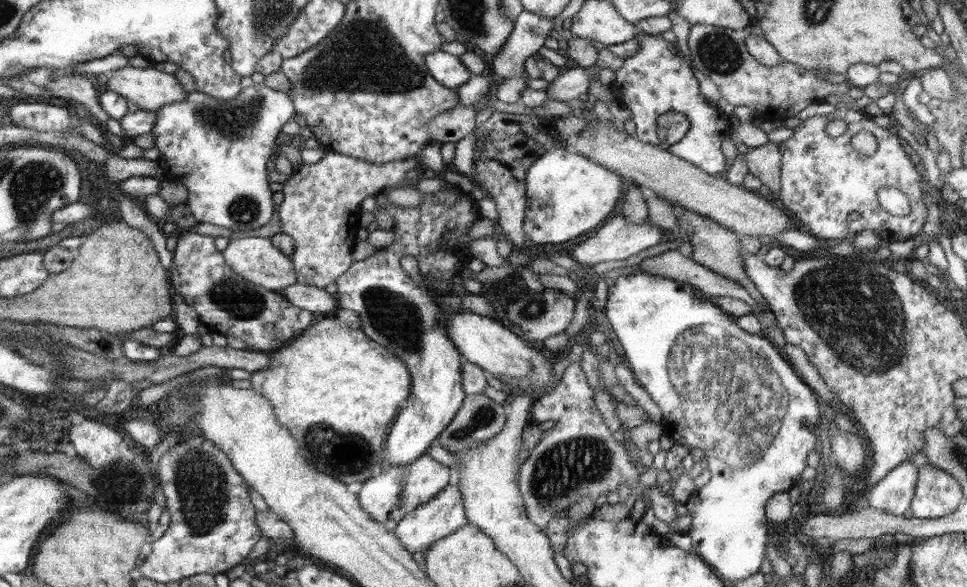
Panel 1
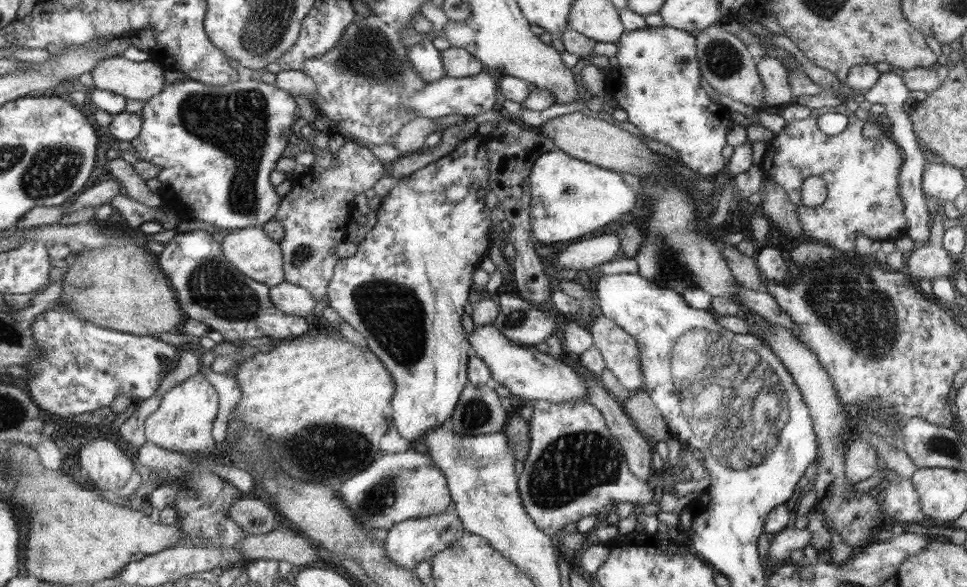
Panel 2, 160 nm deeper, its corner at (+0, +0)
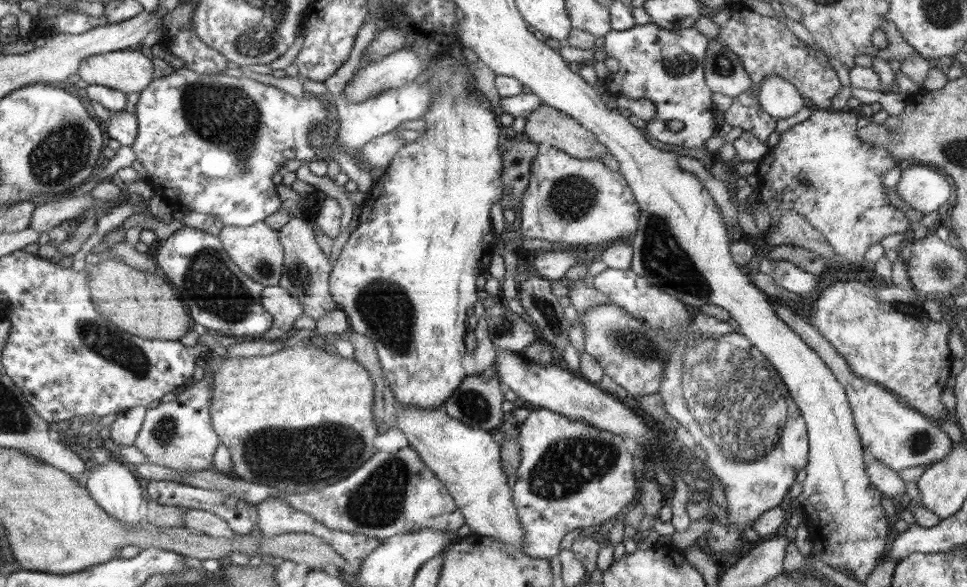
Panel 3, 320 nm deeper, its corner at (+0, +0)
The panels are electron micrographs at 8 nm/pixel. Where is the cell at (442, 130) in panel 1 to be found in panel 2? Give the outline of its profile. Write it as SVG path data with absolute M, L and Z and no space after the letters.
M416 117L410 123L404 124L394 138L393 147L404 155L425 149L426 136L436 132L433 119L435 118Z

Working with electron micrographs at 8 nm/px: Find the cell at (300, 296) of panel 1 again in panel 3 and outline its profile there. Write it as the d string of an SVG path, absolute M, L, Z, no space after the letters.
M282 286L264 287L260 305L273 316L272 326L258 340L276 341L284 339L297 318L304 313L304 306L294 294Z

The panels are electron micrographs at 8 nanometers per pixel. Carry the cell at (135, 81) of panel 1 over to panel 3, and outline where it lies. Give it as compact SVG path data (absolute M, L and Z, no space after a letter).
M135 49L106 52L86 58L77 74L83 85L103 85L126 94L140 93L154 83L152 62Z

